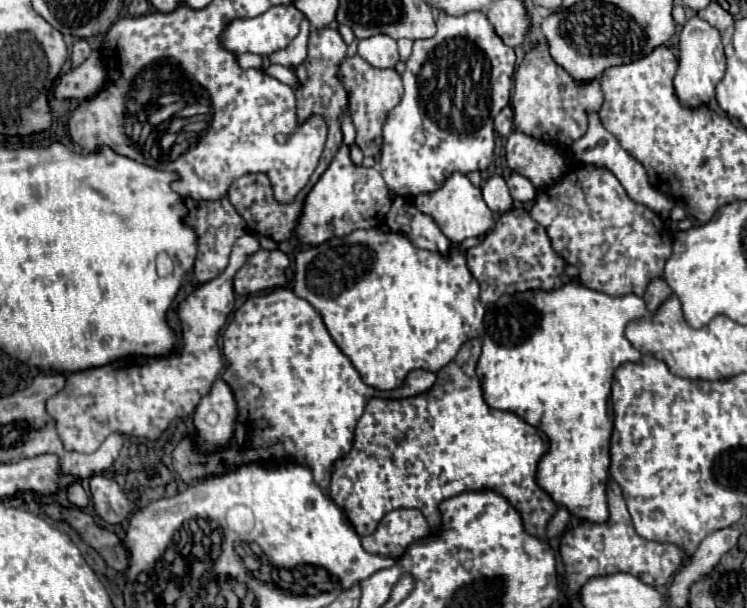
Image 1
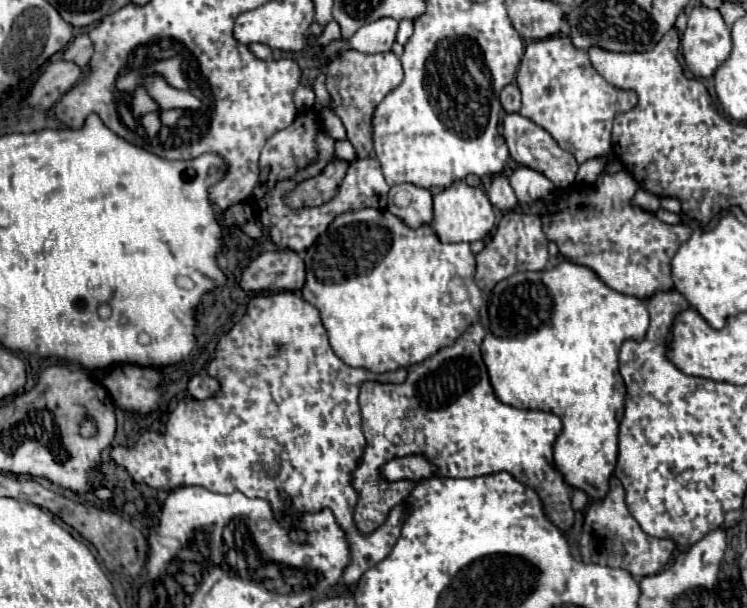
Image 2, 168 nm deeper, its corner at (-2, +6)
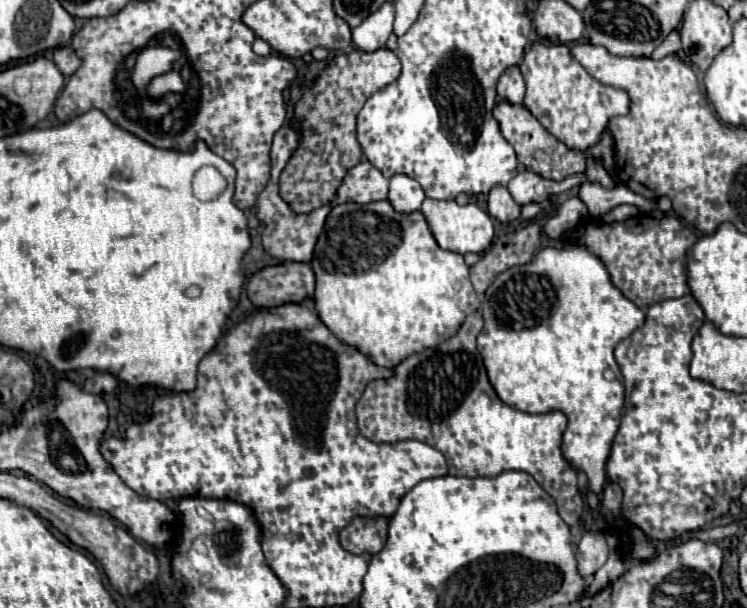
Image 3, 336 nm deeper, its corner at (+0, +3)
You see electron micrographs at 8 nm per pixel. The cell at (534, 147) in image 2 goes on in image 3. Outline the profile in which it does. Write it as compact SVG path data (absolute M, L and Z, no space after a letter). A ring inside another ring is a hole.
M506 100L498 102L494 106L494 118L498 120L500 124L500 130L504 134L504 138L514 146L516 150L516 156L518 156L518 162L522 162L526 168L530 168L532 172L540 174L542 178L548 178L548 180L564 180L566 176L572 176L572 174L584 174L586 172L586 162L592 158L592 160L598 160L606 170L614 170L614 138L606 132L602 132L604 136L598 140L598 144L590 146L588 150L574 150L574 148L568 148L564 142L556 140L532 114L526 106L522 104L510 104Z

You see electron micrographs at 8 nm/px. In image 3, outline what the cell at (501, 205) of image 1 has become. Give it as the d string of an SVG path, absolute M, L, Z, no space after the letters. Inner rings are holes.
M494 186L494 190L490 190L488 212L500 222L514 222L520 218L520 206L514 202L506 186Z

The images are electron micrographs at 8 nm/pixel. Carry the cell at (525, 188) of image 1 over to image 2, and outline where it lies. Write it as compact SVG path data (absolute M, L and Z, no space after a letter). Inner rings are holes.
M518 167L510 175L510 185L520 203L532 203L538 199L546 199L554 191L554 183L548 181L538 171L532 171L530 167Z

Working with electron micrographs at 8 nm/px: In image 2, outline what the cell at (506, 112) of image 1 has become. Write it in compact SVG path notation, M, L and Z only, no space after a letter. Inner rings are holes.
M510 83L508 87L504 87L504 91L500 93L500 101L506 113L518 113L520 111L520 91L514 83Z

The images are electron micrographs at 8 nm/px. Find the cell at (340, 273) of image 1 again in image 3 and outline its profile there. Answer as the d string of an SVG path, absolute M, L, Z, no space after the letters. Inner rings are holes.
M388 200L334 206L326 218L310 266L316 274L314 302L322 322L336 338L358 346L358 350L374 358L374 364L384 368L398 366L402 358L418 354L418 350L438 346L438 342L456 334L464 318L480 306L464 258L438 246L420 210L402 214L396 212Z

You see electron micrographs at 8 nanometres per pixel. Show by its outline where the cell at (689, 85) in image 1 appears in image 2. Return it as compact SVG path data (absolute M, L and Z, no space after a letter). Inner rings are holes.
M694 7L688 17L688 27L681 36L681 49L686 61L686 67L692 75L708 79L714 75L714 71L728 59L730 55L730 29L726 27L722 15L716 9L708 7Z

